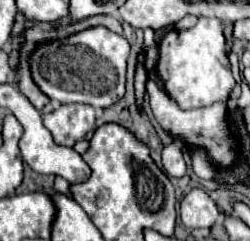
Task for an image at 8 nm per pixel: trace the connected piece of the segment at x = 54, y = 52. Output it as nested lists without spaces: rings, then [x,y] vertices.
[[[95,25],[73,33],[65,39],[39,43],[29,57],[31,77],[35,85],[59,103],[85,103],[95,109],[105,109],[117,103],[125,93],[125,67],[129,57],[129,43],[125,37]]]

